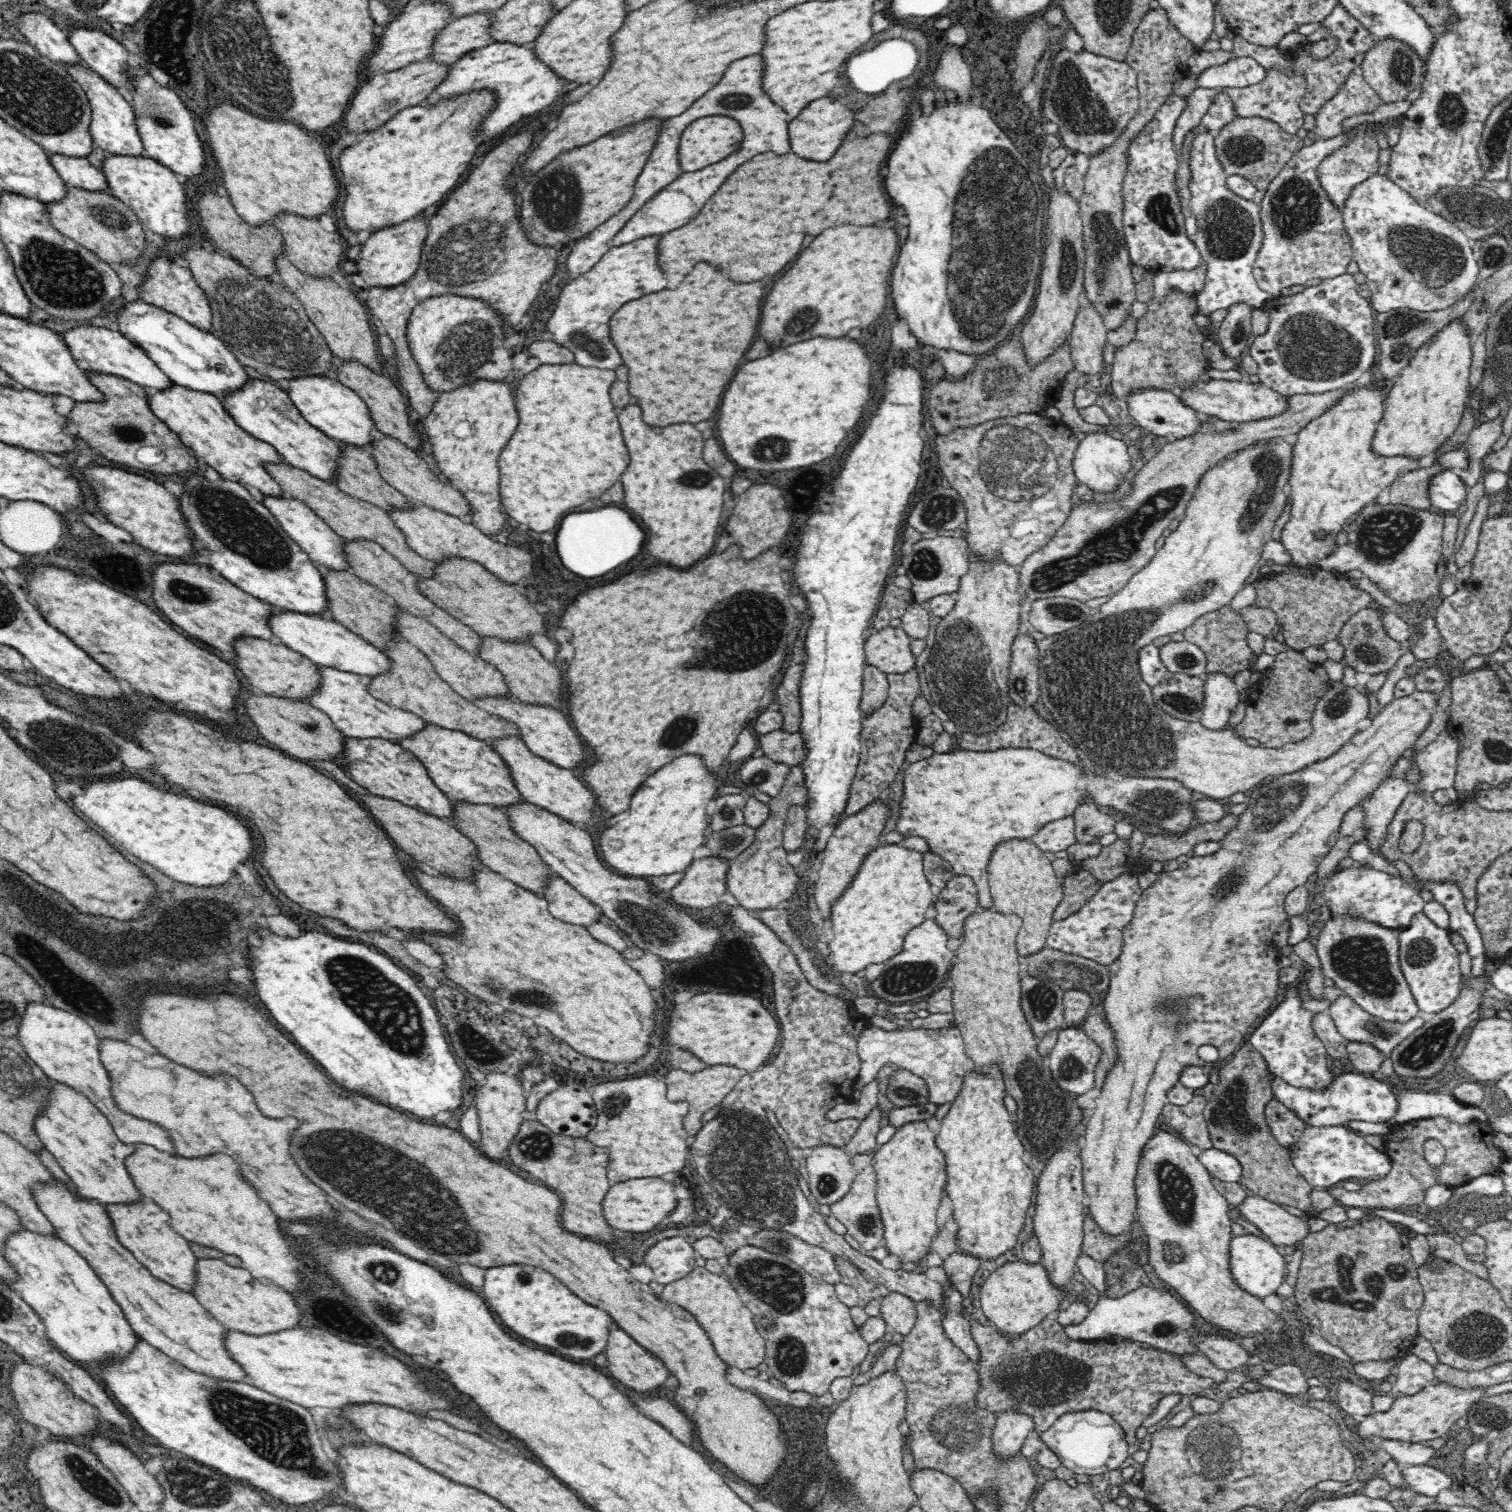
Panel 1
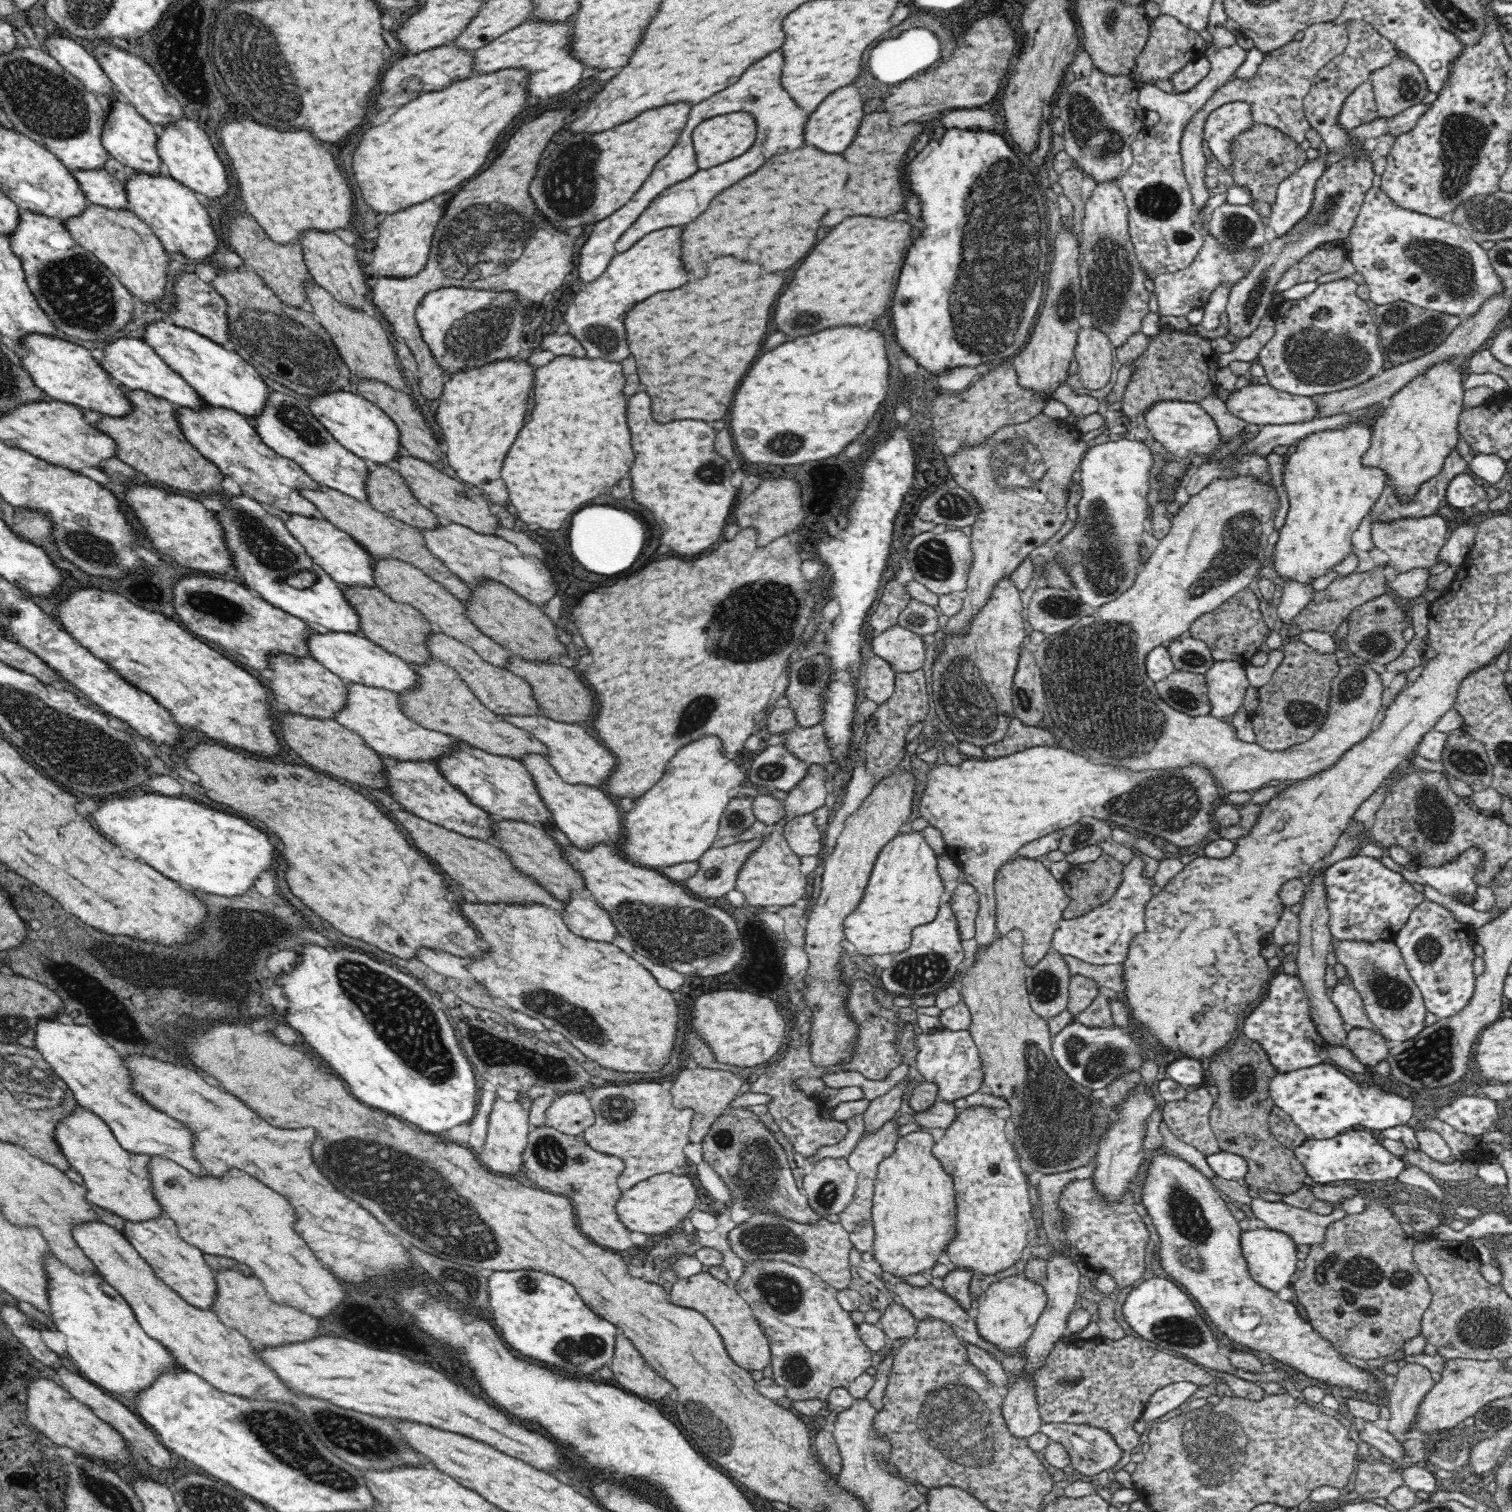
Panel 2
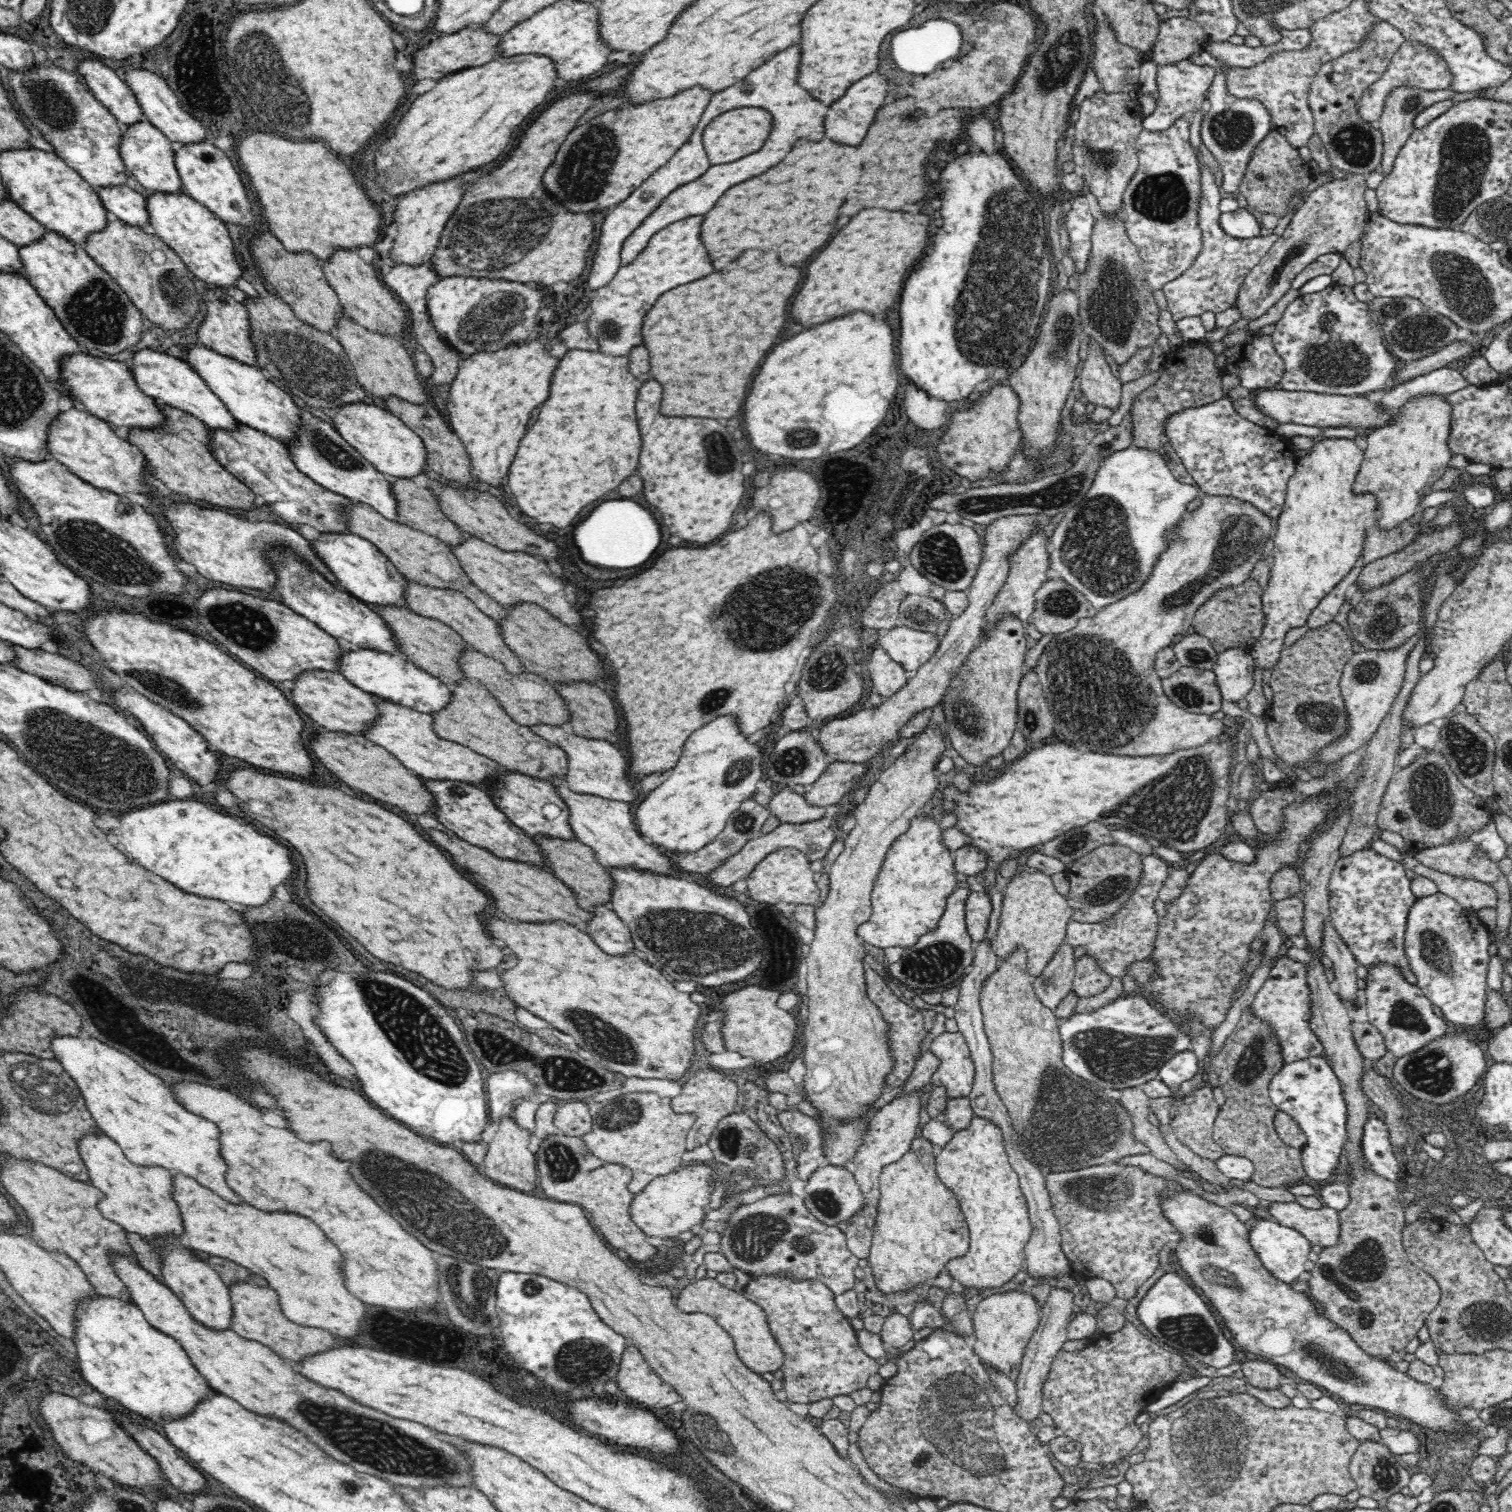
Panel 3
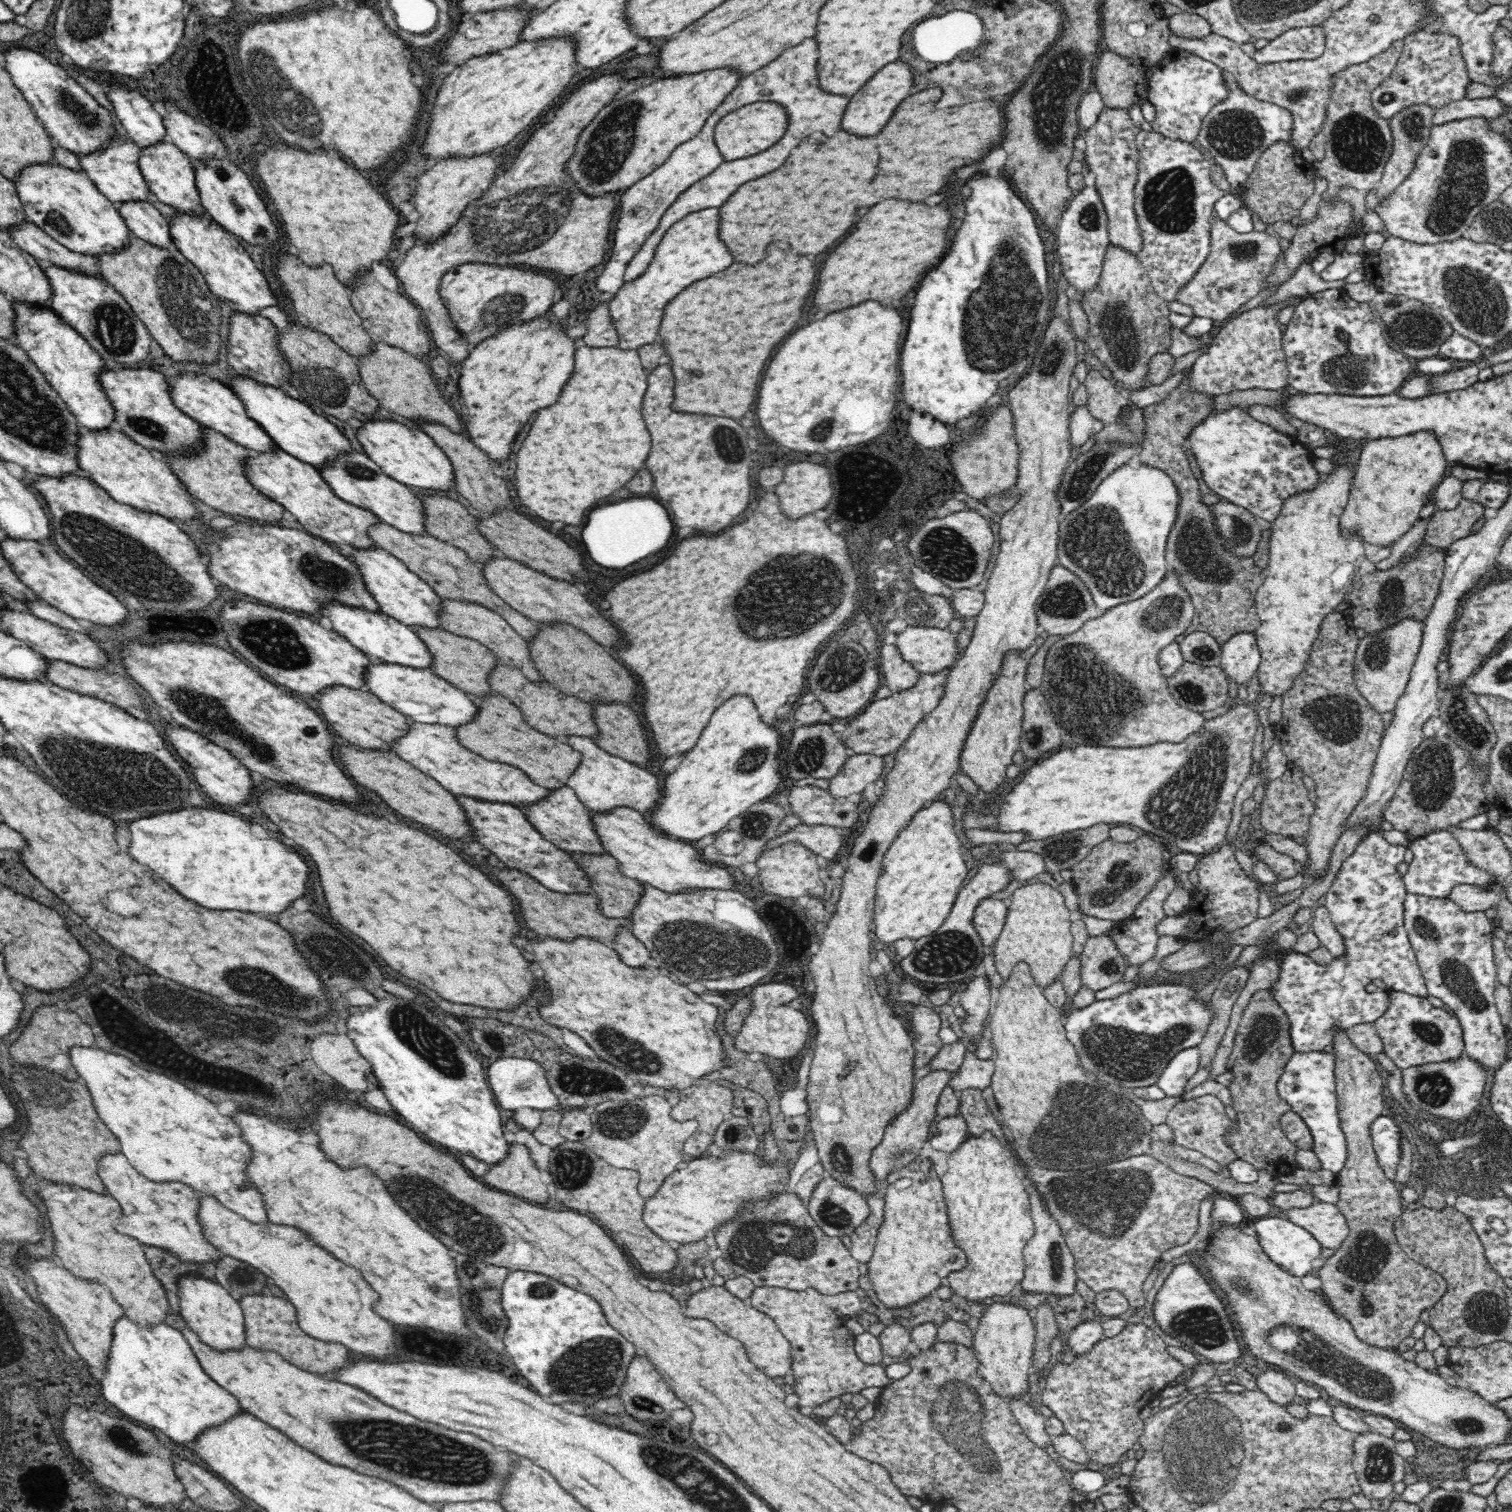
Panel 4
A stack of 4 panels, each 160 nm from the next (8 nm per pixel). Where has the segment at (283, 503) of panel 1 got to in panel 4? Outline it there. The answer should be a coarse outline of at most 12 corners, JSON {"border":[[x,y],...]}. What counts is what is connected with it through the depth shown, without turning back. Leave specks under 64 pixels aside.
{"border":[[346,545],[382,613],[438,627],[440,596],[377,545]]}

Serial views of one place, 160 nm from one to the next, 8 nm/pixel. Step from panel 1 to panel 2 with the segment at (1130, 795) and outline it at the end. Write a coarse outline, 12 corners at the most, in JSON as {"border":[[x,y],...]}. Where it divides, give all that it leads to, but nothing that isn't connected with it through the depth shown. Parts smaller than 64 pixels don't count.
{"border":[[1034,746],[929,768],[917,805],[998,934],[994,876],[1082,816],[1176,847],[1223,794]]}

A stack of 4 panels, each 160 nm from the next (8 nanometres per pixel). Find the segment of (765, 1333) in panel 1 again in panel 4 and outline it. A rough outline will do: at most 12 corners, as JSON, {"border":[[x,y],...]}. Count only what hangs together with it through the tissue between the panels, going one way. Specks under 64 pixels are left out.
{"border":[[755,1287],[790,1343],[798,1407],[891,1382],[817,1288]]}

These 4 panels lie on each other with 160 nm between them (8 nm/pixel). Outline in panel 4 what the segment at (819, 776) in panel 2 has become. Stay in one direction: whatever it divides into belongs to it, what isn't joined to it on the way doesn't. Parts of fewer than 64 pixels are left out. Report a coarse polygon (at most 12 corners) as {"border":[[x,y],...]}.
{"border":[[850,755],[827,792],[846,798],[878,780],[884,758]]}

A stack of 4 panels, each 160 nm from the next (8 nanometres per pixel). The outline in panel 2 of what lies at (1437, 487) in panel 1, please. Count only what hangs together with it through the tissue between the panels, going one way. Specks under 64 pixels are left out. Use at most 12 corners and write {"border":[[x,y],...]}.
{"border":[[1460,473],[1446,486],[1447,506],[1468,511],[1486,498],[1474,475]]}

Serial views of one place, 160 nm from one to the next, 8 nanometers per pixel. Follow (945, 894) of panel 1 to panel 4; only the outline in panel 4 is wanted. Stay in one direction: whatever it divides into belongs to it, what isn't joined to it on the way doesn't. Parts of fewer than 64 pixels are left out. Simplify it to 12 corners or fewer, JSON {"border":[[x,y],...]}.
{"border":[[982,898],[972,924],[983,946],[995,944],[1007,912],[998,899]]}

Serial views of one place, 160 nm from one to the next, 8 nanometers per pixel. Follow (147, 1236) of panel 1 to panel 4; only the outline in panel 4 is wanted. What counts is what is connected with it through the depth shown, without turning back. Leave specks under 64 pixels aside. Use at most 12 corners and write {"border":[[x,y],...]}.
{"border":[[182,1274],[179,1310],[216,1350],[244,1348],[240,1303],[215,1279]]}

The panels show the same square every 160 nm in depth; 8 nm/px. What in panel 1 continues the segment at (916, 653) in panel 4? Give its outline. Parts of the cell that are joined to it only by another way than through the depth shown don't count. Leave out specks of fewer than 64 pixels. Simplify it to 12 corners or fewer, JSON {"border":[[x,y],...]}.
{"border":[[897,627],[866,638],[865,664],[904,674],[916,658]]}

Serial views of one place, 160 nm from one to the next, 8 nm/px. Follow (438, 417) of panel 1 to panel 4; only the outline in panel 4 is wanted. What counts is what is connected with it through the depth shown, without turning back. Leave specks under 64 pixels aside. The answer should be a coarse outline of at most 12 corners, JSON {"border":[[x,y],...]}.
{"border":[[536,318],[471,347],[465,436],[504,462],[578,341]]}

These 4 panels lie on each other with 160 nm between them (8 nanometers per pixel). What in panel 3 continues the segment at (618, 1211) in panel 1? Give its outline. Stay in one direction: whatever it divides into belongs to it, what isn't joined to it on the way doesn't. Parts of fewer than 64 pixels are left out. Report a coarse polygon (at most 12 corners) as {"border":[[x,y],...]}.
{"border":[[706,1163],[657,1176],[631,1220],[664,1240],[696,1231],[715,1173]]}

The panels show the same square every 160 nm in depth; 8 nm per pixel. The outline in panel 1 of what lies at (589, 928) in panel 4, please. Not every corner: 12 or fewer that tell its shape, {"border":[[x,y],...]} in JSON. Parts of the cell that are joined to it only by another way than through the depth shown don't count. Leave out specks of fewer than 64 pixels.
{"border":[[372,793],[360,802],[414,860],[468,878],[475,845],[446,820]]}

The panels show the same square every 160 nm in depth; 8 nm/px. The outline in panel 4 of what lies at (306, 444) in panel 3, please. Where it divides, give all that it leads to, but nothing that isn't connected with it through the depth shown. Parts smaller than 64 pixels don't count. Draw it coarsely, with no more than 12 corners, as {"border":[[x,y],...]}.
{"border":[[352,449],[316,470],[340,499],[427,534],[414,489]]}

